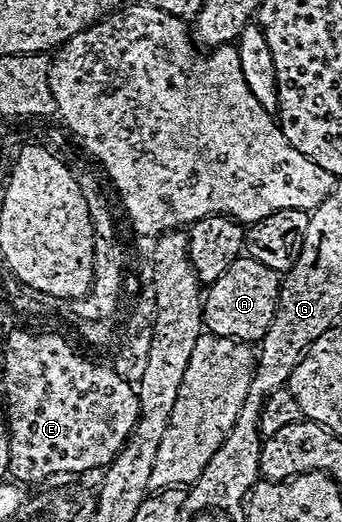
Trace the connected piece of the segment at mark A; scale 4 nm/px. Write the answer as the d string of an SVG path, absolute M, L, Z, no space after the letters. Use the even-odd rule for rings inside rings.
M248 256L235 258L225 272L206 287L202 299L202 325L219 338L258 343L265 336L275 315L280 283L280 275L265 264Z

